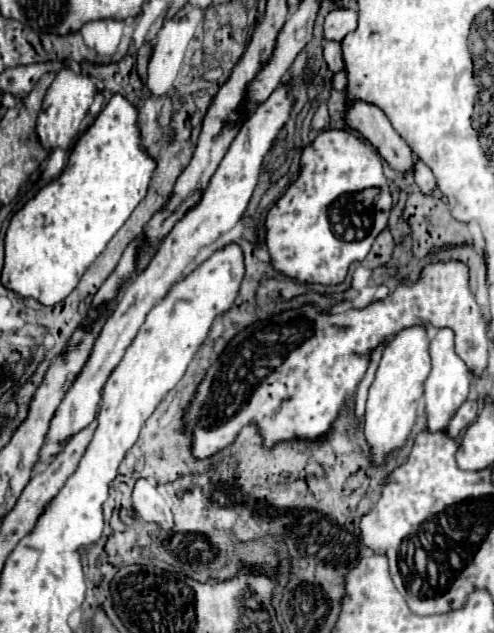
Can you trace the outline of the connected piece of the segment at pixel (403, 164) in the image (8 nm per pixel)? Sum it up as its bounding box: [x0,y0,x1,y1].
[346,100,412,172]

